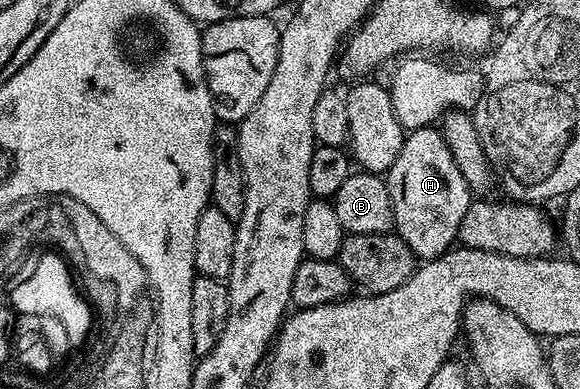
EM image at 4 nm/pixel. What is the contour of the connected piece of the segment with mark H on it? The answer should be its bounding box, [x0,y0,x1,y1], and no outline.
[384,127,472,261]

